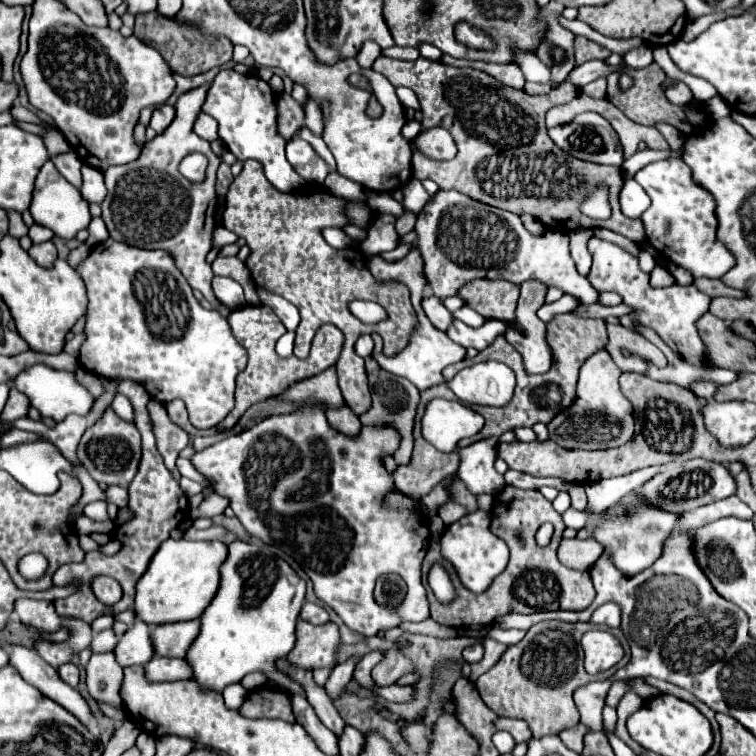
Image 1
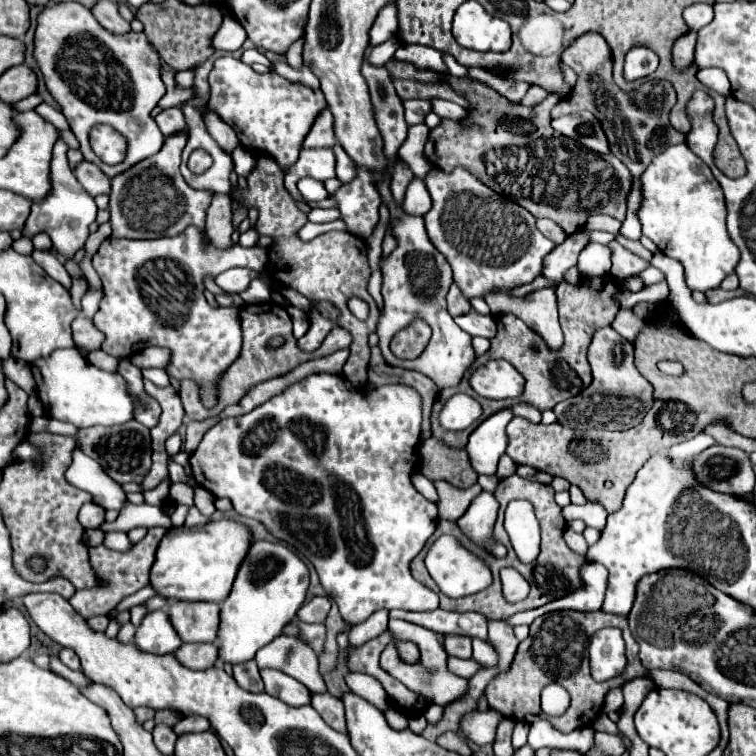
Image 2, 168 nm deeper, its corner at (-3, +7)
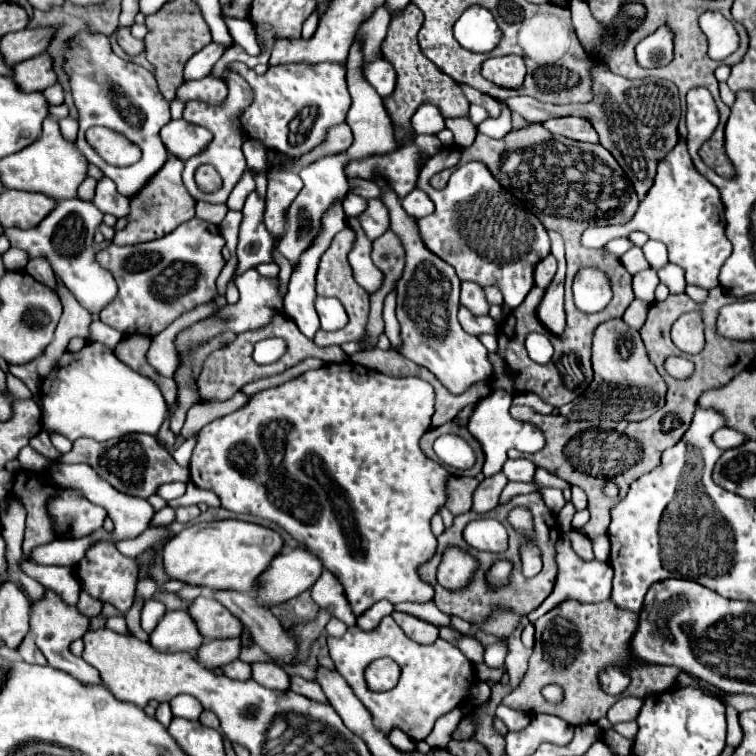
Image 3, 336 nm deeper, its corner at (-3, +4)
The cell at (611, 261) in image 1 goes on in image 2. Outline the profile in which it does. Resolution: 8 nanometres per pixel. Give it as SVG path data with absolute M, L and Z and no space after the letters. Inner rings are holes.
M611 241L609 249L611 249L611 261L613 261L611 275L617 279L621 279L625 275L635 275L635 273L639 273L639 267L647 267L645 259L631 253L623 245L619 245L617 241Z

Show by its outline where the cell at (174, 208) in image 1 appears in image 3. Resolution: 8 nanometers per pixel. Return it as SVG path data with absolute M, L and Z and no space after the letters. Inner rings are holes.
M169 156L167 164L153 176L153 180L131 200L131 214L129 214L129 226L123 232L117 232L113 238L113 244L127 246L127 244L141 244L149 240L157 240L169 232L173 232L179 224L187 222L195 216L195 200L189 196L189 192L183 186L181 180L183 162L175 156Z

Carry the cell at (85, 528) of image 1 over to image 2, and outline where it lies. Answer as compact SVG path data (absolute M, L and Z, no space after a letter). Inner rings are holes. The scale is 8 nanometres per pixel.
M87 503L79 515L79 523L85 529L97 529L105 521L105 509L97 507L95 503Z

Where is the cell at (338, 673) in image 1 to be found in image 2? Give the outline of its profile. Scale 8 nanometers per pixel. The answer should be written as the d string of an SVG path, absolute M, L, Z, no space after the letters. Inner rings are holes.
M379 611L375 615L371 615L367 621L353 625L349 631L349 647L361 647L367 641L379 637L385 629L387 629L387 611Z

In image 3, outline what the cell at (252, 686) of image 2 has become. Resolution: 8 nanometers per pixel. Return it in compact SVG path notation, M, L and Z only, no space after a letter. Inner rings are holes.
M235 660L227 666L221 666L223 674L229 676L229 678L239 678L239 680L249 680L251 678L251 666L243 660Z

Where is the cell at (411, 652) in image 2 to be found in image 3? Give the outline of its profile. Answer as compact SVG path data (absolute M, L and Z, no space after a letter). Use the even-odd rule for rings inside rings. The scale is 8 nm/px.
M385 616L373 630L351 626L341 638L327 636L327 646L337 672L349 682L355 696L371 712L383 736L389 736L393 728L401 728L413 740L427 738L427 734L435 726L435 720L465 702L469 690L477 684L477 676L473 670L475 666L457 646L441 638L437 638L433 646L417 644L415 640L405 636L405 632L391 616ZM383 656L391 656L399 664L401 678L399 684L389 692L371 692L365 684L363 670L367 664Z

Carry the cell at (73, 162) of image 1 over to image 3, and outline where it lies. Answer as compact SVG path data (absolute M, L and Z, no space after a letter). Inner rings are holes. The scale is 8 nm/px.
M103 178L97 184L97 192L95 192L95 200L93 204L103 212L103 214L113 214L115 218L125 218L129 216L129 200L125 200L125 196L121 196L113 184L113 180Z

